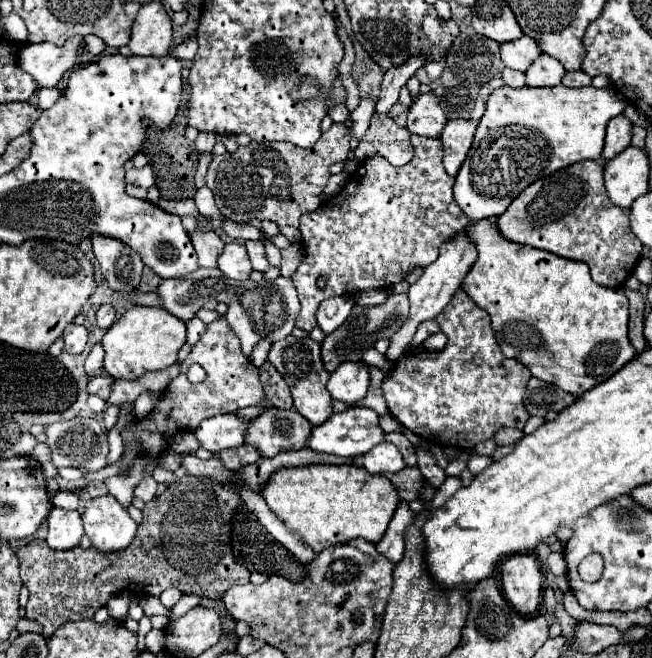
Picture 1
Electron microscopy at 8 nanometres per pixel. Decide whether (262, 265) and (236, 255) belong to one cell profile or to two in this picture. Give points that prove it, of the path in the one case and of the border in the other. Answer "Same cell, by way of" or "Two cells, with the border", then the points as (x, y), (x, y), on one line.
Two cells, with the border (243, 241), (252, 265), (252, 270)

